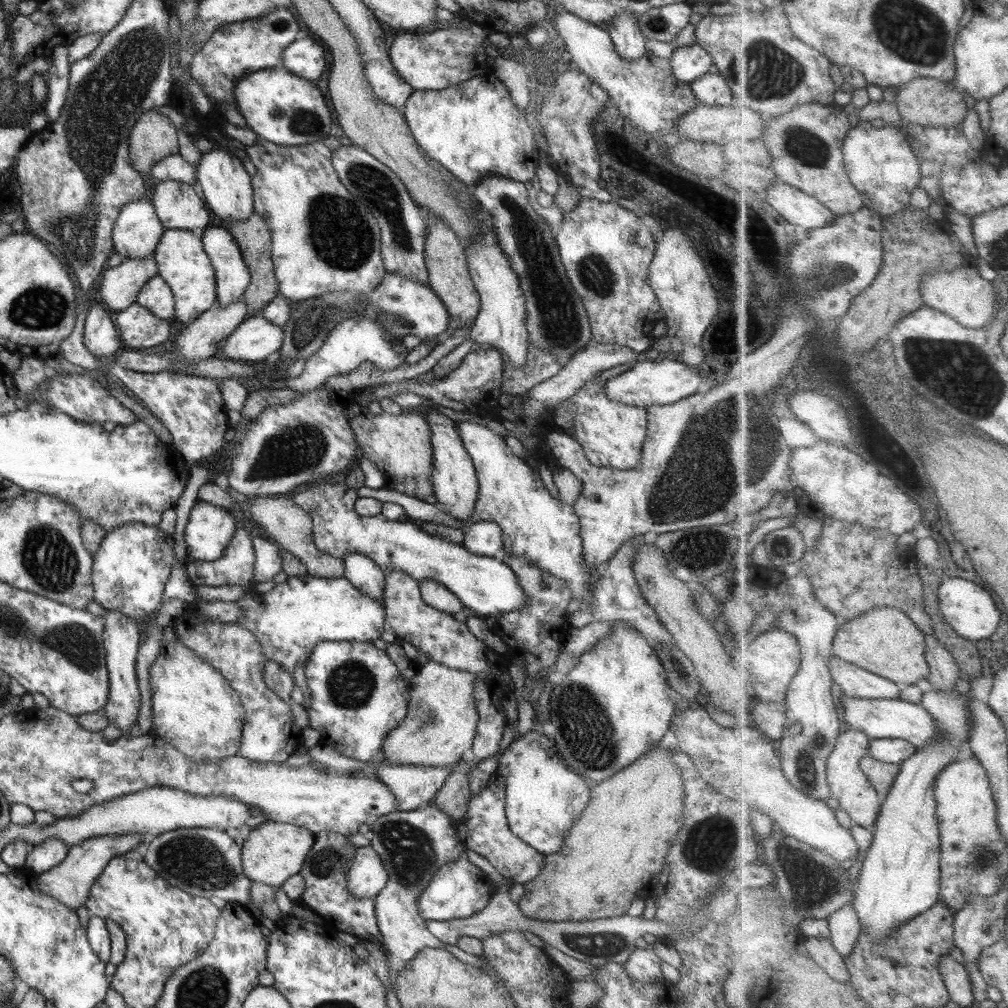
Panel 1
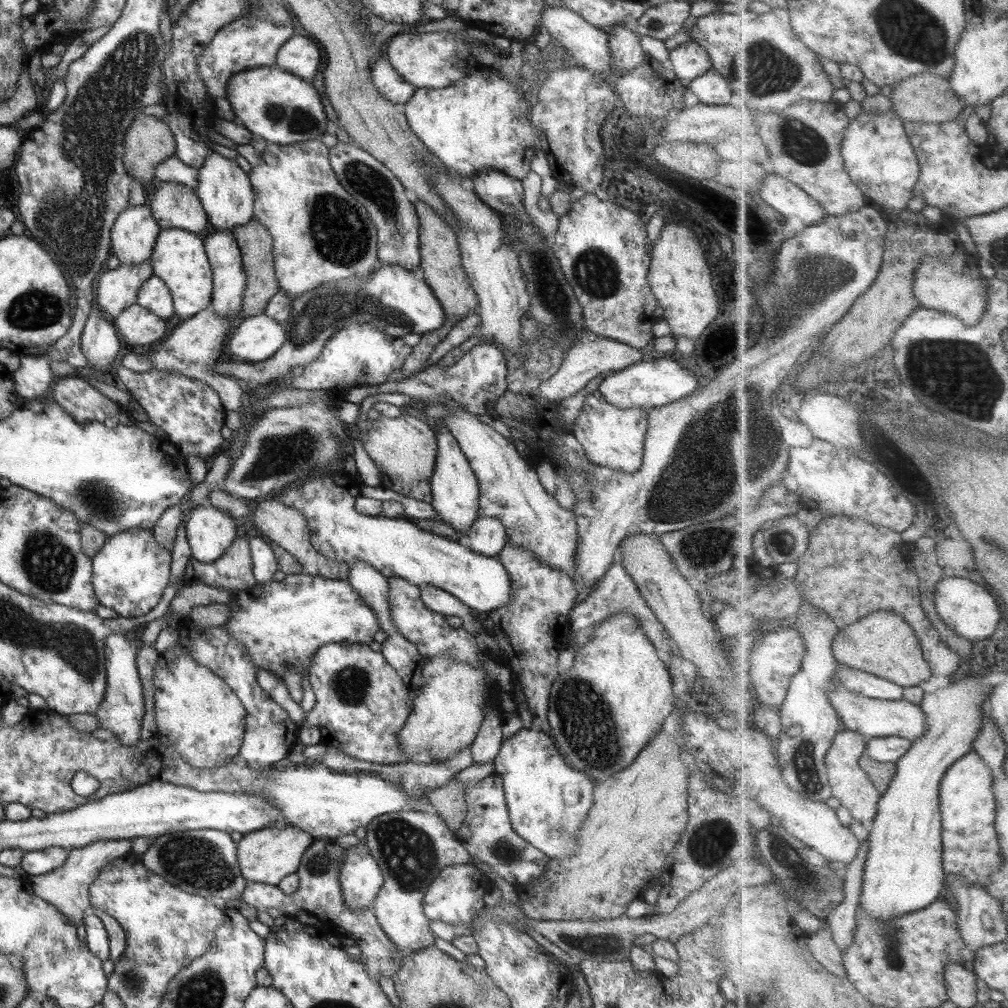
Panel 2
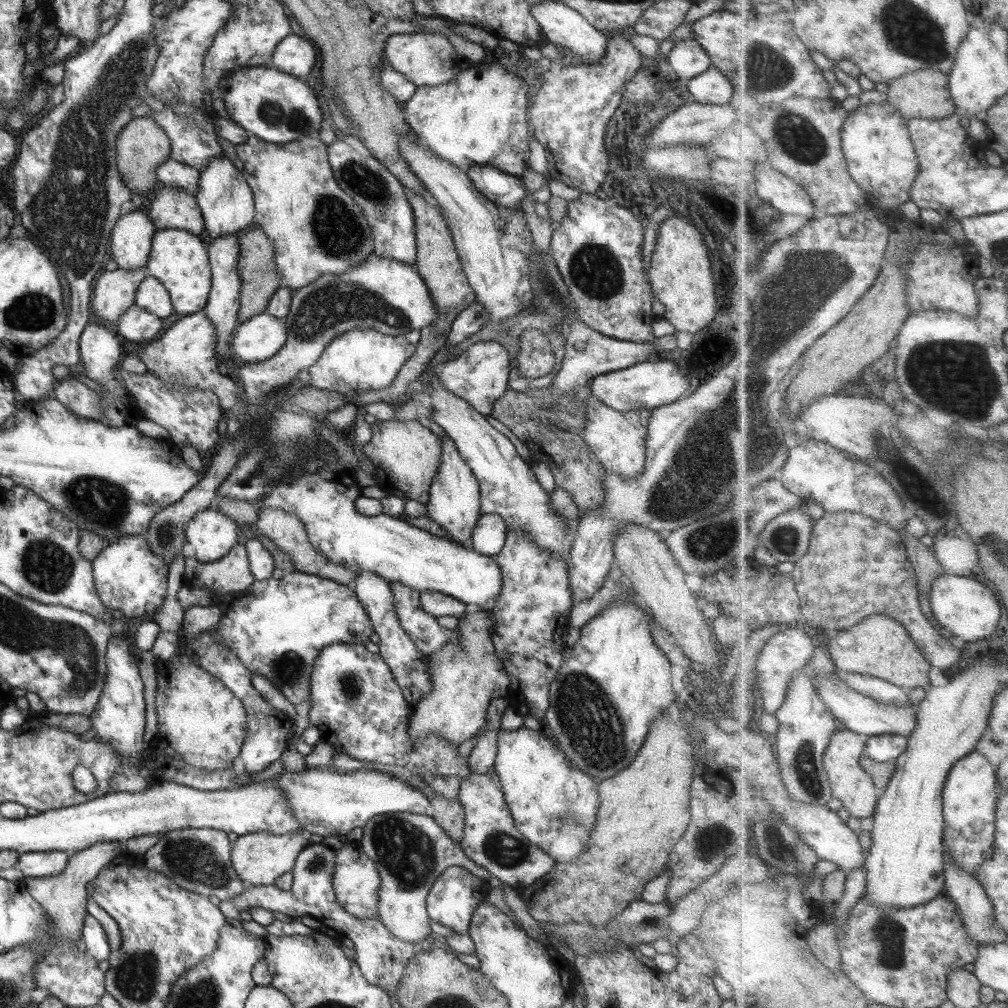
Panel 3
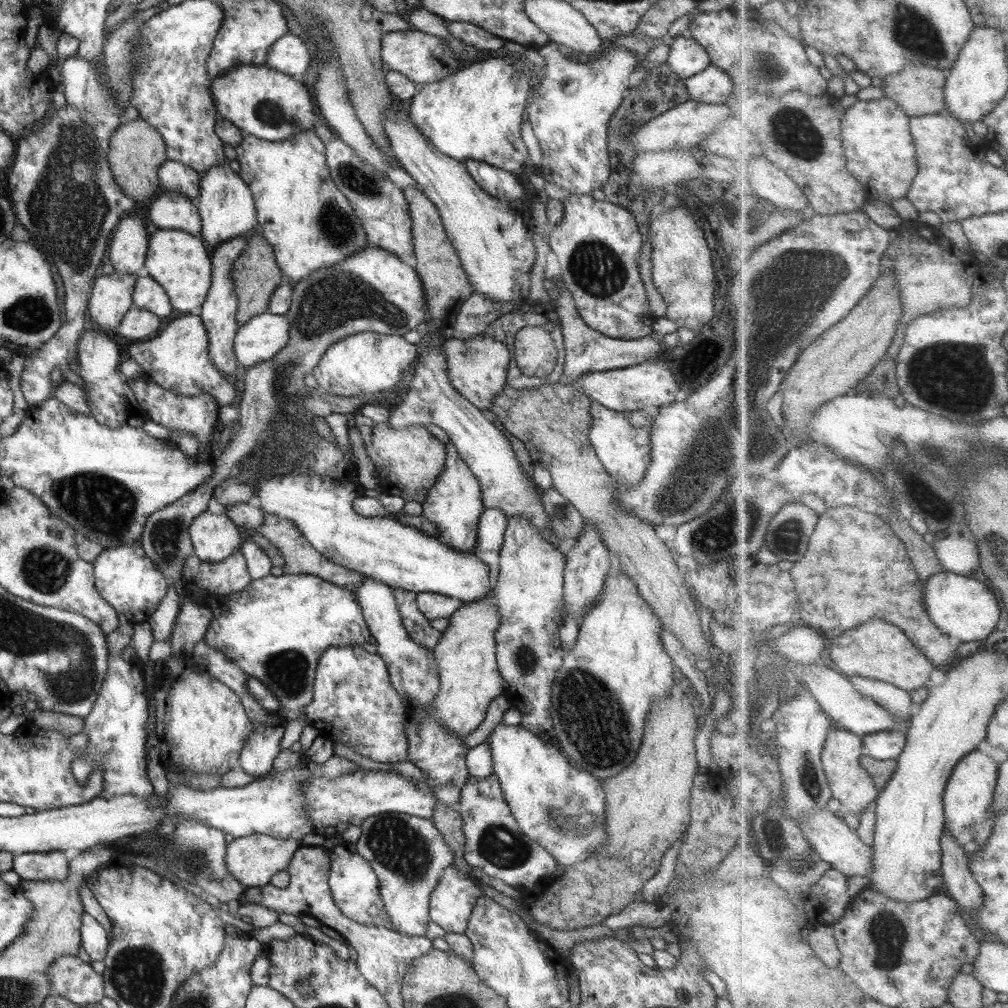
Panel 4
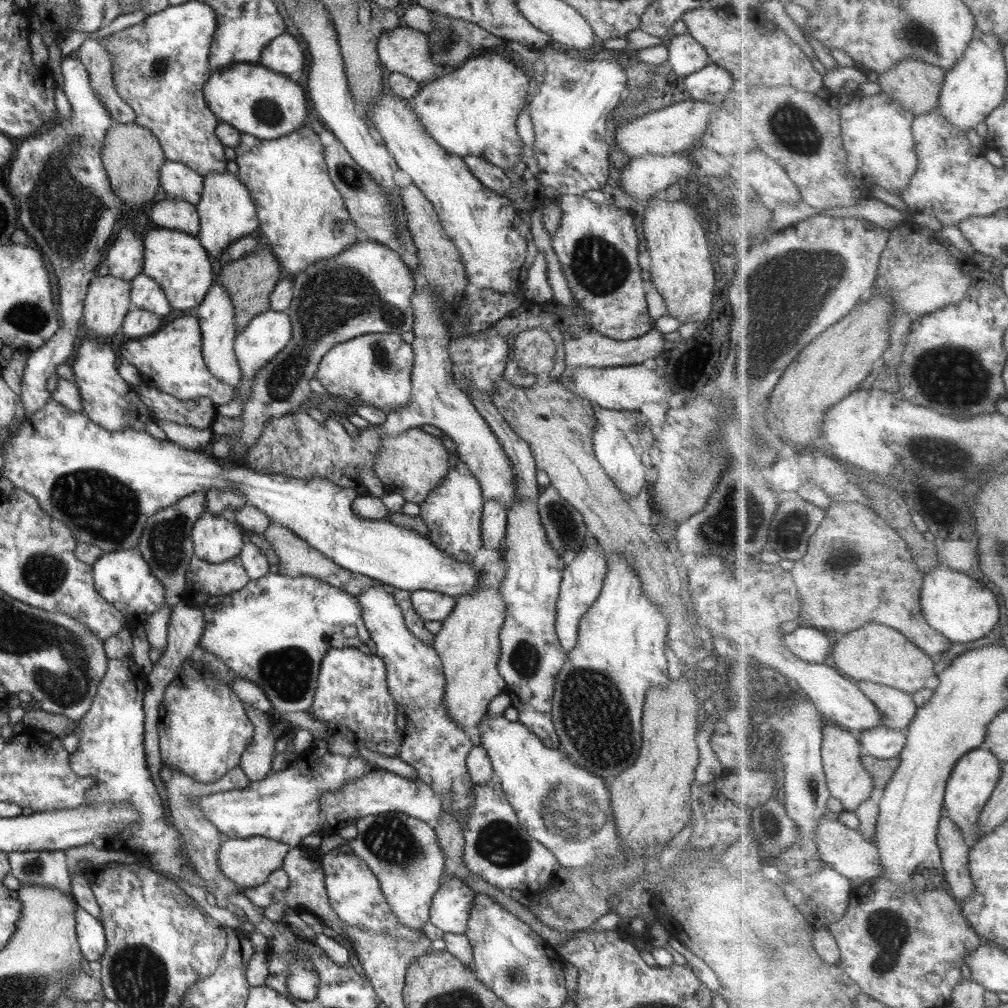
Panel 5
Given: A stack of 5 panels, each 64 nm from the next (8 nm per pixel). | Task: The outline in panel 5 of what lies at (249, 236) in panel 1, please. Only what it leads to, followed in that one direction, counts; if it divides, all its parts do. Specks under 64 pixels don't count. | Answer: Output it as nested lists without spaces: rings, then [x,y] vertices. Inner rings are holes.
[[[264,241],[250,252],[243,259],[230,262],[228,265],[220,268],[218,279],[224,285],[226,293],[230,295],[232,305],[234,305],[234,320],[238,334],[256,315],[270,310],[270,293],[274,290],[278,281],[285,275],[281,265],[277,262],[271,247]]]

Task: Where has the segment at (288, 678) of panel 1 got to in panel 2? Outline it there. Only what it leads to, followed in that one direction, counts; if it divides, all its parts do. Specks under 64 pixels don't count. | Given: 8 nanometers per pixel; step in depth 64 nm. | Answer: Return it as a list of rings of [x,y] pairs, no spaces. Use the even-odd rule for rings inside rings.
[[[258,670],[258,685],[269,694],[277,704],[282,706],[283,710],[288,712],[290,719],[295,723],[302,724],[307,718],[307,713],[302,710],[300,703],[295,702],[286,687],[285,682],[278,675],[273,674],[270,670]]]

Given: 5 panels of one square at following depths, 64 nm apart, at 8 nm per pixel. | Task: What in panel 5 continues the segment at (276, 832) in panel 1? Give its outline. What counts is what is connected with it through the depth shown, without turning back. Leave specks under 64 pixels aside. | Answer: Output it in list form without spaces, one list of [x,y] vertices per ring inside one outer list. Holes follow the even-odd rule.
[[[263,836],[237,839],[228,837],[218,848],[218,865],[220,865],[222,873],[243,890],[267,883],[270,874],[275,870],[282,869],[284,856],[288,854],[290,848],[289,844]]]

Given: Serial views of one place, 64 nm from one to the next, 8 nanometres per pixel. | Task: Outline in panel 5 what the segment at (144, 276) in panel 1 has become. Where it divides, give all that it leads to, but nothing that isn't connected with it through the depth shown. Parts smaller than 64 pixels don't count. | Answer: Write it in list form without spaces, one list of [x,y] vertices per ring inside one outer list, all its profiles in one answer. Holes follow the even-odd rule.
[[[110,274],[93,278],[82,304],[84,305],[83,326],[88,329],[86,337],[102,338],[102,336],[120,334],[124,317],[130,312],[130,309],[134,308],[130,300],[130,282],[131,280],[116,278]]]

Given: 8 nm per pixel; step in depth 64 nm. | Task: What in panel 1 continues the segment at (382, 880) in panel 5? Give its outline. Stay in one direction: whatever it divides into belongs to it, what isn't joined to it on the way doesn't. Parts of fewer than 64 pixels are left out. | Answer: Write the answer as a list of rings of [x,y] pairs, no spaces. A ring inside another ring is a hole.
[[[432,804],[424,805],[412,811],[394,811],[386,815],[380,815],[369,823],[370,846],[378,853],[378,858],[382,859],[384,869],[388,872],[388,882],[386,886],[374,897],[374,910],[377,918],[377,926],[381,935],[380,945],[383,947],[388,958],[390,958],[389,968],[391,969],[392,984],[393,978],[398,974],[398,970],[406,968],[406,962],[416,956],[427,947],[443,950],[445,944],[439,941],[426,928],[426,919],[418,914],[418,895],[422,894],[422,889],[430,883],[430,879],[442,864],[466,856],[464,846],[456,829],[449,817],[442,812],[442,809],[434,807]]]

